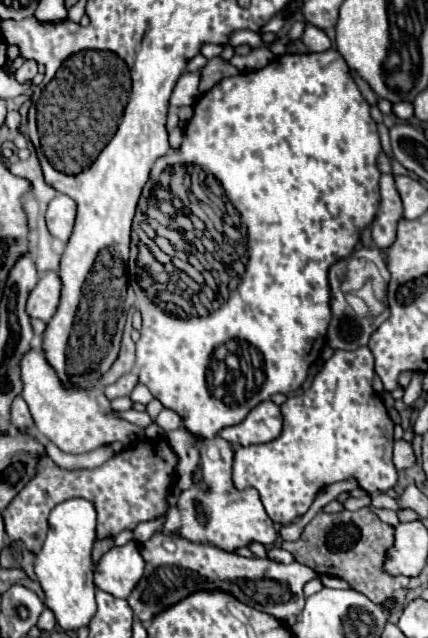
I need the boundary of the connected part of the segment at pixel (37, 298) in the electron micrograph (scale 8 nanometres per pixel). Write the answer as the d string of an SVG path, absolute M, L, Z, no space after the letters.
M52 271L46 273L30 291L26 301L26 313L32 319L48 321L54 315L58 301L60 301L60 277L56 271Z

